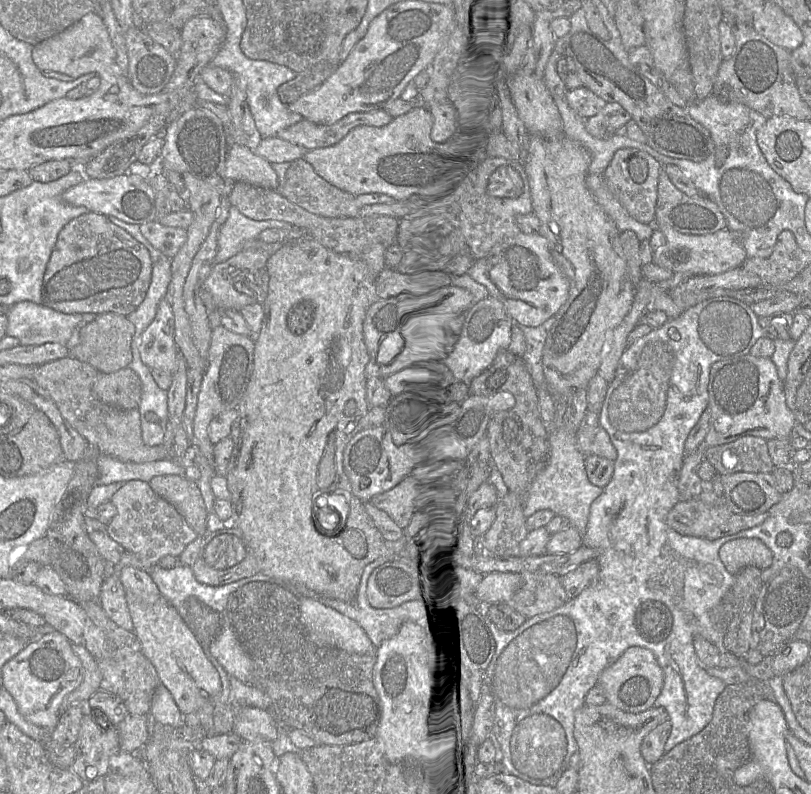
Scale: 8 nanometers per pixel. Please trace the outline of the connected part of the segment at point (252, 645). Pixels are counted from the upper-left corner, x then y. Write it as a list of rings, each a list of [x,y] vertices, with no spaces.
[[[279,581],[243,585],[230,595],[224,614],[253,664],[253,673],[246,682],[270,698],[273,712],[286,729],[300,729],[317,744],[325,745],[355,744],[376,736],[380,722],[379,696],[373,683],[376,650],[357,654],[316,644],[301,622],[300,597]]]

